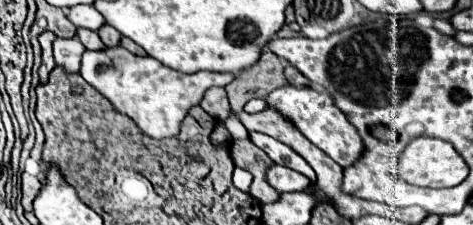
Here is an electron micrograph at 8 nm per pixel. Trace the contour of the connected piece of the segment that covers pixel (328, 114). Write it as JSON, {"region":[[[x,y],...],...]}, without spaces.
{"region":[[[281,86],[273,90],[265,98],[267,106],[277,110],[283,118],[287,118],[311,144],[315,144],[319,150],[323,150],[329,158],[333,158],[341,168],[353,166],[359,156],[365,152],[365,144],[361,136],[357,134],[355,126],[347,120],[347,116],[335,108],[333,100],[325,92],[317,92],[313,88],[295,88],[295,86]]]}

